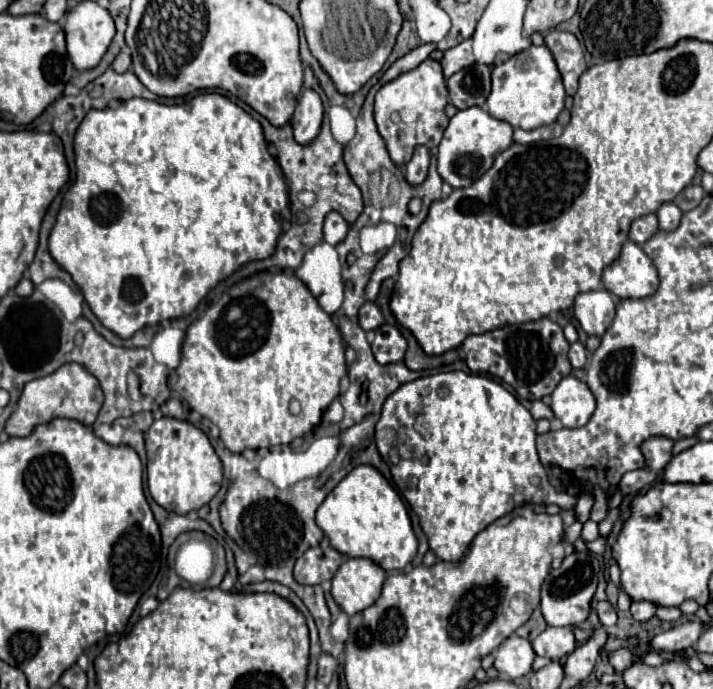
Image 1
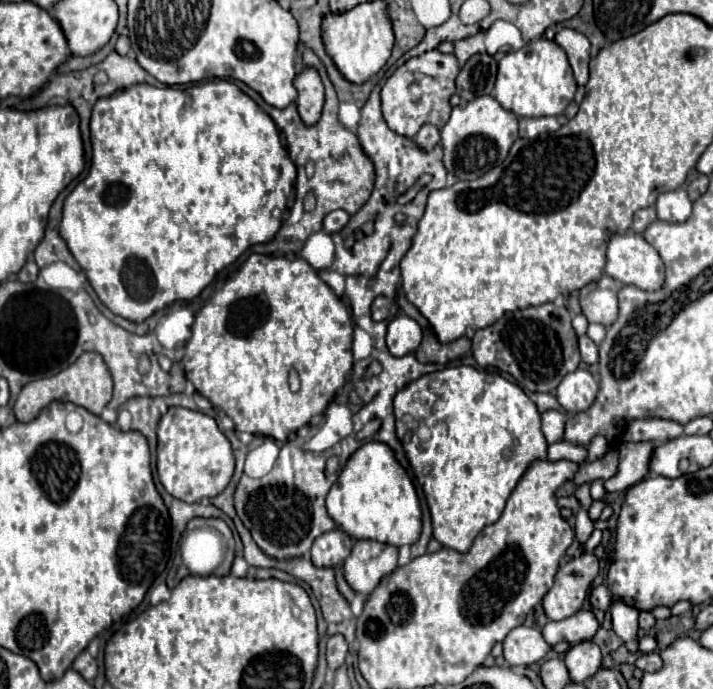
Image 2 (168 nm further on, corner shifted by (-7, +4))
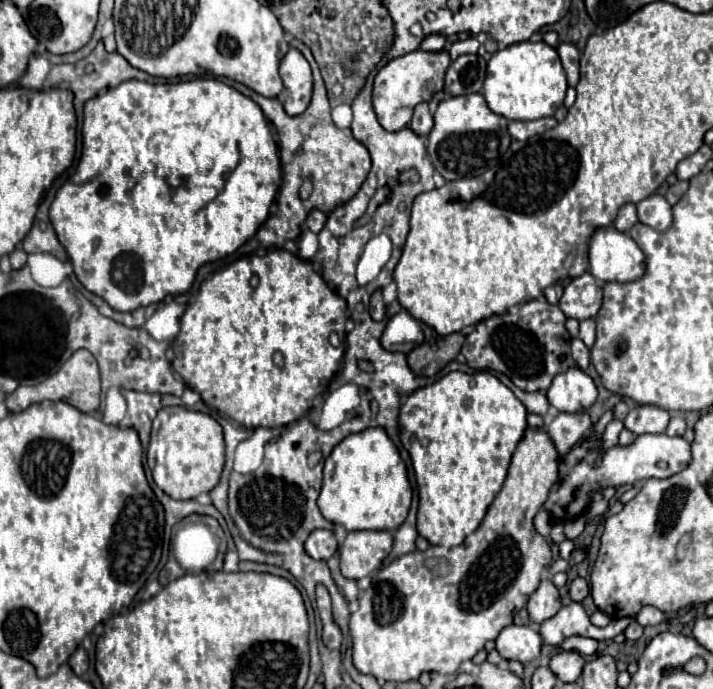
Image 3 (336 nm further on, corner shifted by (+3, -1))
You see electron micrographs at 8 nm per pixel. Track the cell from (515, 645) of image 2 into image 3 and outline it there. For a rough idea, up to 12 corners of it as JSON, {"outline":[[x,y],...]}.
{"outline":[[508,625],[496,639],[504,659],[528,663],[542,637],[530,625]]}

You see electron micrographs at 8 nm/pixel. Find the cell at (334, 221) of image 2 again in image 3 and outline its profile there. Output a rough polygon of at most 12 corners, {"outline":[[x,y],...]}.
{"outline":[[312,209],[306,227],[318,233],[326,223],[326,213]]}

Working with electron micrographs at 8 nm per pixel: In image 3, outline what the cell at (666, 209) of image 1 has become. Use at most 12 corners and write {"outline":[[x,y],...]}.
{"outline":[[662,195],[636,203],[638,221],[664,231],[672,205]]}

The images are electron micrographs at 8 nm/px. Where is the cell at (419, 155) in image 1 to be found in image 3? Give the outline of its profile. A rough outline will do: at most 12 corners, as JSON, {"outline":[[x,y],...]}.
{"outline":[[430,103],[414,109],[410,129],[418,135],[428,135],[432,129]]}

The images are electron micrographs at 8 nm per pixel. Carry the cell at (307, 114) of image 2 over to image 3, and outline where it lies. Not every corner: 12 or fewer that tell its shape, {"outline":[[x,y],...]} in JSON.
{"outline":[[290,47],[280,61],[288,115],[300,115],[312,97],[312,71]]}

